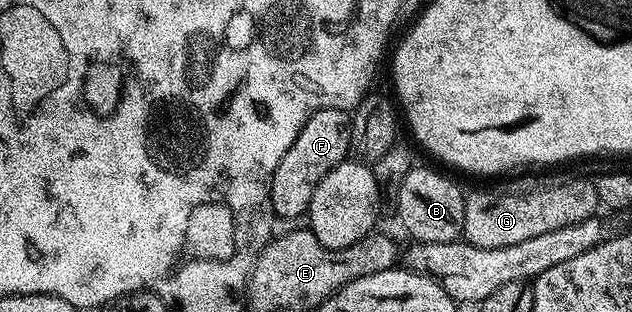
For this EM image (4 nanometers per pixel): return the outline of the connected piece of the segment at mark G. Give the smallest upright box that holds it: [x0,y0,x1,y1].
[462,180,599,250]

